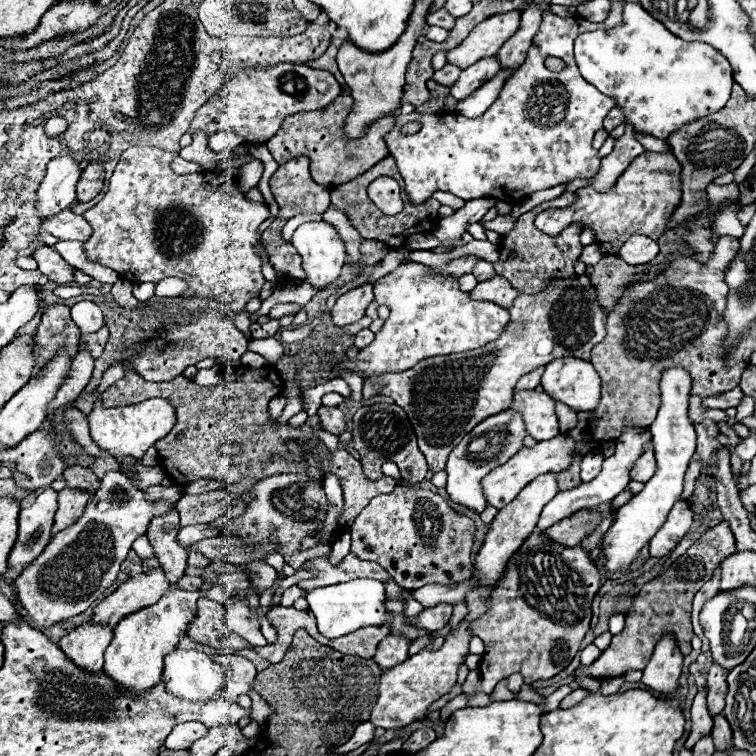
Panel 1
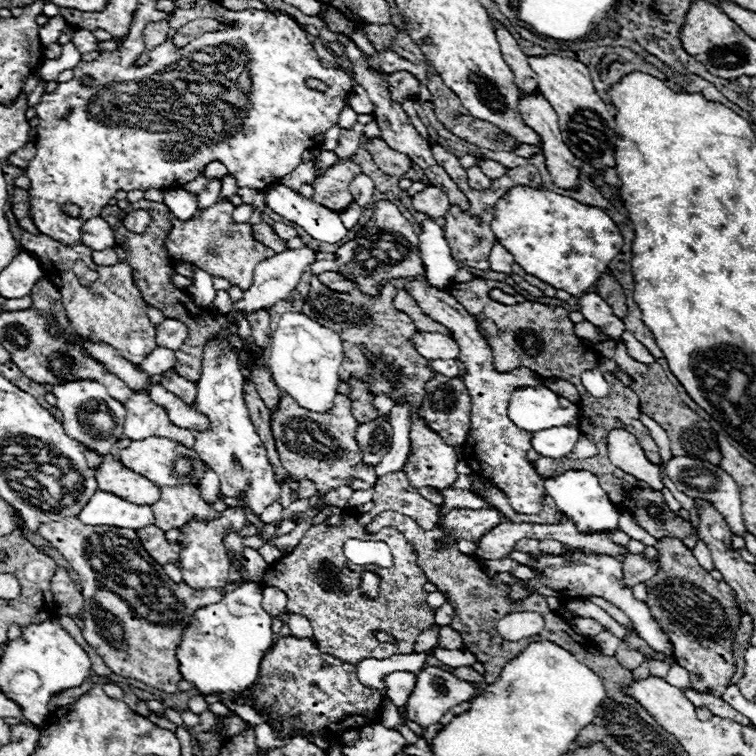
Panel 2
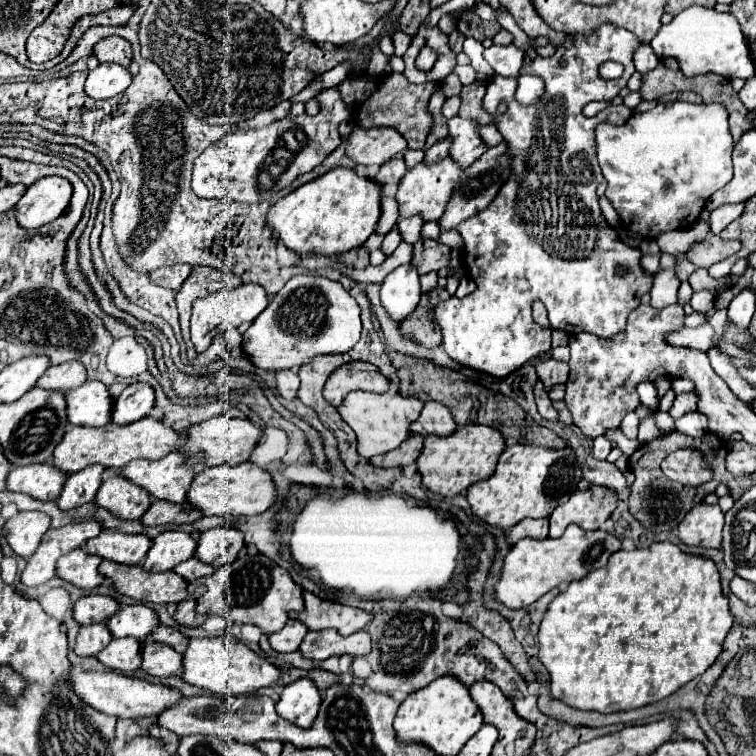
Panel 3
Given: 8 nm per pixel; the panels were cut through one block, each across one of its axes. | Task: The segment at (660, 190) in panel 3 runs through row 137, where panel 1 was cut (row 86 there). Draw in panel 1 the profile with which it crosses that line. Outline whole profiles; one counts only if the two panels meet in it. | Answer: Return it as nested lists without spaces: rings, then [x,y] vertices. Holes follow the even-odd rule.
[[[624,2],[624,22],[618,28],[606,30],[606,34],[580,34],[574,52],[580,74],[600,92],[616,98],[616,106],[624,110],[626,122],[632,124],[636,132],[652,132],[658,138],[668,138],[682,124],[724,108],[734,84],[732,68],[718,50],[704,42],[684,42],[636,2]]]

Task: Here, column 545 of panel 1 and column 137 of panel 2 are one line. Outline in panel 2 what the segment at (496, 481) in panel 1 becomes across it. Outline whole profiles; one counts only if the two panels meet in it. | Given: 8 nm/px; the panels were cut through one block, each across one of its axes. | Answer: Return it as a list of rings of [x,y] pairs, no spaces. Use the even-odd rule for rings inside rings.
[[[164,438],[134,440],[128,448],[120,450],[120,452],[116,454],[116,458],[118,458],[118,462],[120,462],[124,468],[128,468],[128,470],[132,470],[132,472],[136,472],[136,474],[140,474],[140,476],[146,476],[148,480],[152,480],[154,484],[158,484],[158,486],[162,486],[162,488],[164,488],[164,486],[194,484],[196,480],[200,480],[200,478],[204,476],[204,462],[200,460],[198,452],[194,452],[194,450],[190,450],[190,448],[184,448],[184,446],[180,446],[178,442],[164,440]],[[176,458],[190,458],[194,472],[188,474],[188,476],[176,476],[176,474],[174,474],[174,462],[176,462]]]

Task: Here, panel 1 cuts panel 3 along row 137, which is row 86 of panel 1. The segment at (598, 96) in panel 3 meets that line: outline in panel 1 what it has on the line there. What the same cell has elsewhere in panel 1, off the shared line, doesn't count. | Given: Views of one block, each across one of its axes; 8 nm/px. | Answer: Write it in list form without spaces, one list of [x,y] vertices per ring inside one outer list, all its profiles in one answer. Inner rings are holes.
[[[614,2],[614,4],[612,4],[612,10],[610,10],[610,14],[608,14],[608,18],[606,18],[604,22],[600,22],[600,24],[582,20],[582,18],[578,18],[578,16],[572,16],[572,18],[558,18],[558,16],[550,14],[550,10],[546,10],[544,16],[542,16],[542,26],[540,26],[538,34],[534,36],[534,42],[532,42],[532,46],[530,46],[530,50],[528,50],[526,62],[504,82],[504,86],[502,86],[502,90],[500,90],[500,96],[496,98],[496,102],[494,102],[482,116],[478,116],[478,118],[466,118],[466,116],[454,114],[454,112],[452,112],[452,114],[418,114],[418,112],[412,112],[412,114],[404,114],[404,116],[400,114],[400,116],[398,116],[398,124],[392,128],[392,132],[390,132],[388,136],[384,136],[384,140],[386,140],[388,148],[390,148],[390,154],[396,158],[396,164],[398,164],[398,168],[400,168],[400,174],[402,174],[402,178],[404,178],[404,182],[406,182],[408,200],[410,200],[412,204],[420,204],[422,200],[430,198],[432,192],[442,190],[442,192],[452,192],[454,196],[458,196],[458,198],[462,198],[462,200],[474,200],[474,198],[490,196],[490,198],[494,198],[494,200],[502,200],[502,202],[508,202],[508,204],[514,206],[514,204],[518,204],[520,198],[526,198],[526,196],[530,196],[532,192],[546,190],[546,188],[552,188],[552,186],[558,186],[558,184],[564,184],[564,182],[570,182],[570,180],[576,180],[576,178],[592,176],[592,174],[598,170],[598,164],[600,164],[598,150],[592,148],[592,138],[594,138],[594,134],[602,128],[602,122],[604,122],[606,114],[616,106],[616,100],[614,100],[612,96],[606,96],[606,94],[598,92],[590,82],[586,82],[586,80],[580,76],[578,66],[576,66],[576,62],[574,62],[574,52],[572,52],[572,48],[574,48],[576,36],[580,36],[580,34],[584,34],[584,32],[592,32],[592,30],[610,30],[610,28],[616,28],[616,26],[620,26],[620,24],[622,24],[622,2]],[[548,56],[562,58],[562,60],[566,62],[566,68],[564,68],[562,72],[552,74],[552,72],[544,66],[544,60],[546,60]],[[414,120],[418,120],[418,122],[422,124],[422,128],[420,128],[416,134],[404,134],[404,132],[402,132],[402,126],[408,124],[408,122],[414,122]]]

